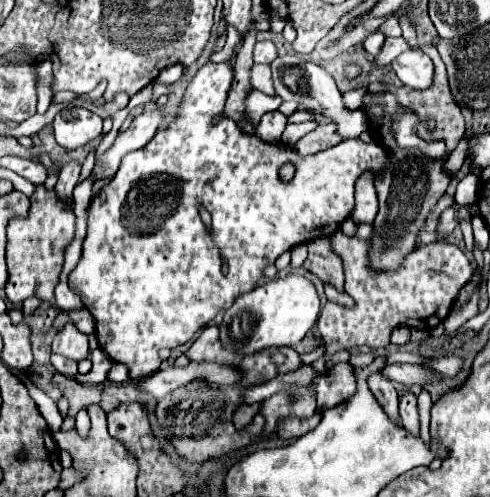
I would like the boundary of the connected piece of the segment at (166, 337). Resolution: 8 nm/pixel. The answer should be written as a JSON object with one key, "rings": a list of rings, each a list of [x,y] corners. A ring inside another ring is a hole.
{"rings":[[[232,62],[204,64],[198,70],[198,74],[194,76],[194,80],[188,84],[174,122],[170,122],[164,130],[158,130],[156,136],[150,140],[150,144],[146,144],[142,150],[126,154],[122,158],[122,164],[120,164],[120,170],[116,172],[116,176],[90,202],[90,208],[88,208],[88,236],[84,240],[82,258],[80,258],[78,266],[70,272],[70,282],[68,284],[70,284],[70,288],[74,288],[80,294],[84,306],[96,318],[96,336],[98,336],[100,348],[110,356],[112,362],[124,364],[128,368],[128,378],[130,380],[140,380],[140,378],[146,378],[148,374],[156,372],[160,368],[160,364],[162,364],[162,360],[158,356],[160,348],[176,348],[176,346],[186,344],[188,340],[192,340],[192,336],[202,326],[206,326],[210,320],[214,320],[214,316],[220,310],[228,310],[240,294],[250,292],[258,284],[258,278],[262,278],[262,270],[268,264],[274,264],[274,260],[282,252],[290,250],[292,246],[298,246],[298,244],[310,242],[314,238],[336,232],[340,228],[340,224],[346,218],[350,218],[350,214],[354,210],[354,182],[356,182],[356,178],[366,168],[382,168],[386,164],[384,150],[378,144],[366,144],[360,138],[342,140],[338,146],[332,146],[332,148],[322,150],[322,152],[314,154],[314,156],[304,156],[302,158],[294,148],[286,146],[284,142],[264,142],[262,138],[258,138],[254,134],[248,134],[248,132],[244,132],[240,128],[232,128],[234,122],[230,122],[230,118],[222,118],[222,122],[212,124],[212,118],[218,116],[222,112],[224,104],[226,104],[232,80],[234,80]],[[284,162],[294,162],[296,164],[296,174],[294,174],[294,178],[290,182],[282,182],[280,176],[278,176],[278,170],[280,170],[280,166]],[[202,206],[212,214],[212,222],[214,222],[212,232],[208,232],[204,228],[204,224],[202,224],[202,218],[200,218],[200,208]],[[222,258],[226,258],[226,262],[228,262],[228,272],[226,274],[222,272]]]}

